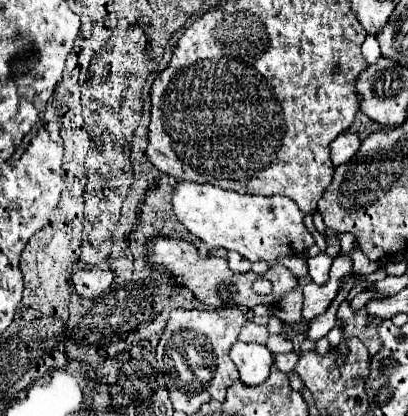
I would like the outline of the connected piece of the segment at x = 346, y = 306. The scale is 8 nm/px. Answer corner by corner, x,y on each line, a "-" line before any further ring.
343,301
337,309
337,327
343,329
343,339
341,343
333,349
337,353
335,363
345,363
347,357
347,341
357,337
367,349
369,349
369,359
381,349
381,339
377,335
377,325
381,323
381,317
371,317
365,309
353,311
351,301

